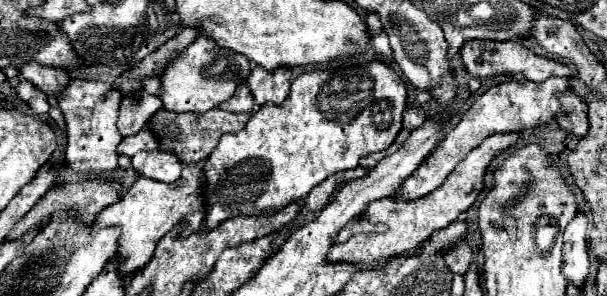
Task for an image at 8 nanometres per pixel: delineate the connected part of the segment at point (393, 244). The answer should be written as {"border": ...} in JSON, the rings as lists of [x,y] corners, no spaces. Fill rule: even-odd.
{"border":[[[515,132],[507,134],[493,134],[489,140],[485,140],[481,146],[477,146],[473,152],[465,156],[465,160],[447,176],[441,188],[433,190],[429,196],[415,200],[413,204],[401,204],[393,198],[381,198],[375,204],[369,204],[369,210],[363,212],[363,218],[373,224],[387,224],[385,234],[367,234],[367,236],[355,236],[355,240],[347,240],[343,244],[333,244],[329,250],[329,258],[335,262],[349,262],[349,264],[371,264],[377,260],[387,260],[389,256],[407,252],[409,248],[417,248],[423,242],[431,238],[435,230],[447,228],[451,222],[455,222],[463,212],[467,212],[477,196],[485,190],[483,176],[491,164],[493,158],[509,150],[517,142]]]}

